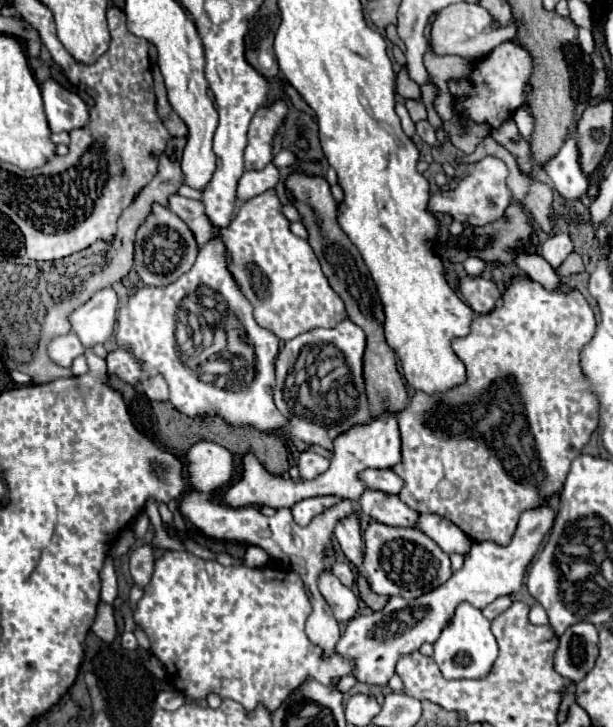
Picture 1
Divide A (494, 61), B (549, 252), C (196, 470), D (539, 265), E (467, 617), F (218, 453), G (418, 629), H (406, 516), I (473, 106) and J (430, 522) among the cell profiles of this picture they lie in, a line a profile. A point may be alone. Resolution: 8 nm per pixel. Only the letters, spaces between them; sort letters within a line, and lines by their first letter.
A I
B
C F
D
E
G
H
J

